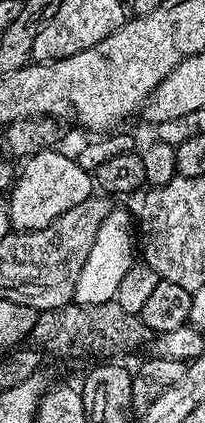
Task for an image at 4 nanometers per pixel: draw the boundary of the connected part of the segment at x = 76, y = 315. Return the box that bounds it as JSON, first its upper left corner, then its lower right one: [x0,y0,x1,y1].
[27,300,150,358]

